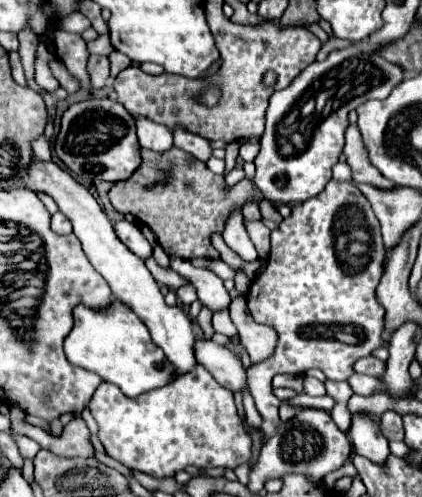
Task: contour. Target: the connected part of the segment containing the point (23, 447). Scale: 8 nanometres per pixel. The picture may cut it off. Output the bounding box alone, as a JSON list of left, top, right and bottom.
[14,437,40,459]

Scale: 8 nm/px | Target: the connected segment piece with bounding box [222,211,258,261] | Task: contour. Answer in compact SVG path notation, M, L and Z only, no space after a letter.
M240 211L232 213L232 217L230 217L228 223L226 223L226 229L224 229L222 237L224 237L226 245L228 245L230 249L234 249L244 261L256 261L256 259L258 259L256 247L254 247L254 243L250 241L250 237L248 237L244 225L242 225L242 213L240 213Z

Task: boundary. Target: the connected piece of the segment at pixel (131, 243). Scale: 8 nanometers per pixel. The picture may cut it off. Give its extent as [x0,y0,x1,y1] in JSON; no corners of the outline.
[114,221,152,261]

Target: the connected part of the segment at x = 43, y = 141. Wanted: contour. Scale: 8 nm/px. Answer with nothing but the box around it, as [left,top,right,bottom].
[32,134,52,161]

